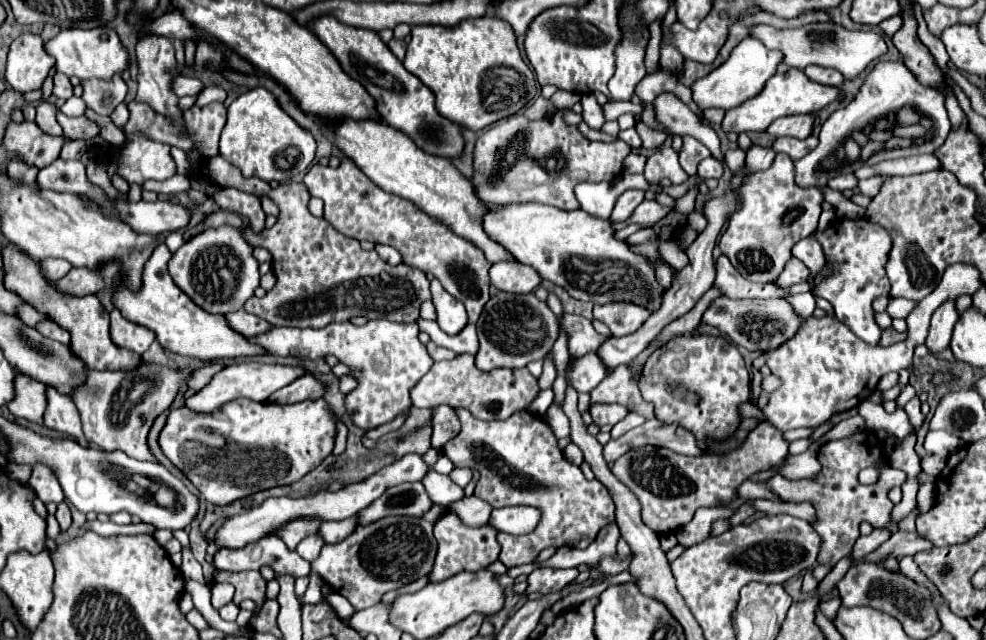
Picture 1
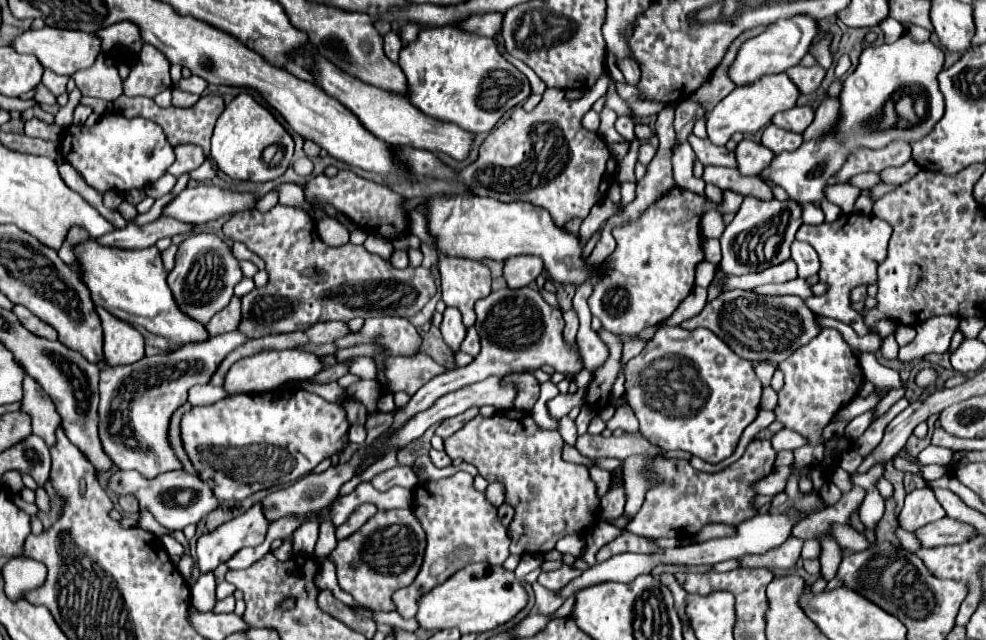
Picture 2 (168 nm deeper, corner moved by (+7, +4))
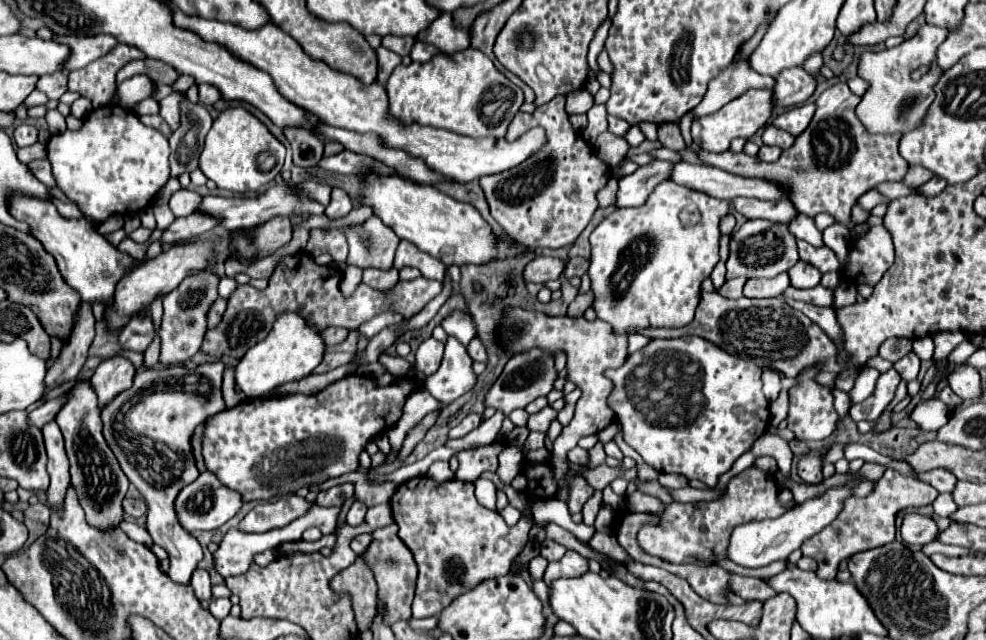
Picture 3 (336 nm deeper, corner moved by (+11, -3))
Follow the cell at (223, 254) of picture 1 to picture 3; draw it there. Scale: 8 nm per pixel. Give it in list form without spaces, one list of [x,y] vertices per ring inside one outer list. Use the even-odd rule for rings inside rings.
[[[197,269],[195,273],[191,271],[185,277],[185,281],[163,299],[163,323],[159,331],[159,337],[161,337],[159,361],[161,363],[177,365],[181,361],[191,359],[201,349],[201,343],[207,331],[207,313],[219,297],[217,285],[219,285],[217,273],[213,273],[211,269]]]

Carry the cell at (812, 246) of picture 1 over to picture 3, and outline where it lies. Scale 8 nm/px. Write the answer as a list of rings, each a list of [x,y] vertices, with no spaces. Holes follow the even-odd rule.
[[[797,261],[791,269],[789,269],[789,277],[791,277],[791,285],[797,289],[809,289],[819,285],[821,281],[821,273],[817,267],[813,267],[807,261]]]

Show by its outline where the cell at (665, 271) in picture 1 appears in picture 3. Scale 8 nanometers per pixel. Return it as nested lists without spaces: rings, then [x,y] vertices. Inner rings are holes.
[[[663,181],[641,207],[615,209],[591,233],[589,277],[595,295],[593,309],[597,319],[611,325],[613,333],[629,333],[629,329],[669,327],[679,329],[693,321],[699,301],[699,289],[705,277],[719,261],[719,219],[729,213],[729,201],[709,197],[707,193],[687,189],[673,181]]]

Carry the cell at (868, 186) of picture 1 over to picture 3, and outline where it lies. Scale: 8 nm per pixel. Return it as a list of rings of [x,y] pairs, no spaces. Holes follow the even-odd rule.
[[[915,165],[915,167],[909,167],[903,183],[905,183],[907,187],[919,187],[919,185],[927,183],[931,177],[933,177],[933,173],[929,173],[927,169],[921,169],[919,165]]]

